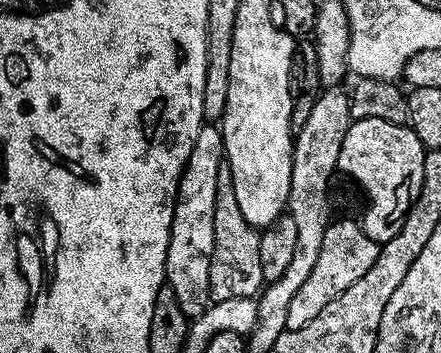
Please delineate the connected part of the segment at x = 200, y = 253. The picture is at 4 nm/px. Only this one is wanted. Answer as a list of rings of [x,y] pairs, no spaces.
[[[201,126],[178,185],[170,245],[164,266],[166,285],[174,289],[174,297],[178,297],[178,305],[190,321],[206,313],[210,304],[210,261],[214,249],[214,197],[218,189],[218,169],[225,166],[225,163],[224,139],[220,135],[219,126]]]

